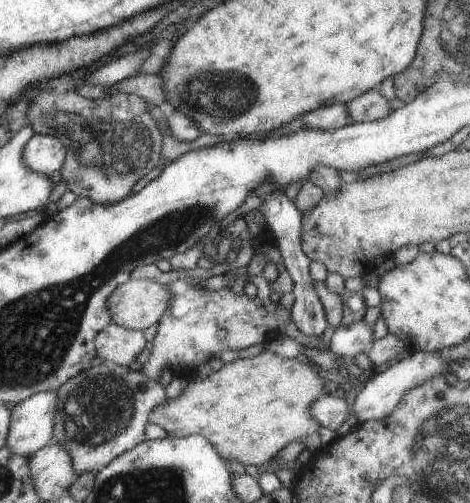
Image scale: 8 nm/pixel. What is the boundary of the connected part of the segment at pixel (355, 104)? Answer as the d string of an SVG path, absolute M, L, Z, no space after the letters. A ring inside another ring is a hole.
M378 88L367 90L345 104L350 123L380 120L393 111L388 100L378 92Z

